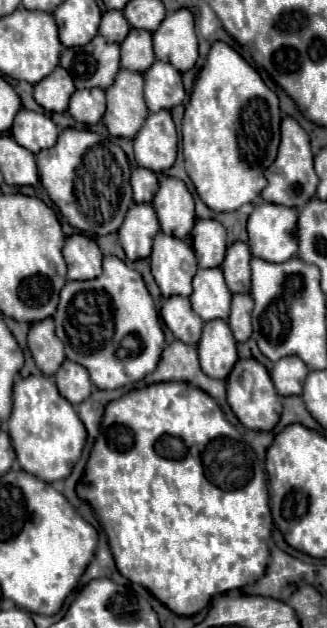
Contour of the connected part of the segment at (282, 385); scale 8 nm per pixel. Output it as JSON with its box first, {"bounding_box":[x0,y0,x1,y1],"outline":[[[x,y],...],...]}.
{"bounding_box":[271,355,309,395],"outline":[[[291,355],[291,357],[279,359],[273,365],[271,379],[273,379],[279,395],[301,395],[307,373],[309,373],[309,369],[305,367],[305,363],[301,359],[297,359],[295,355]]]}

